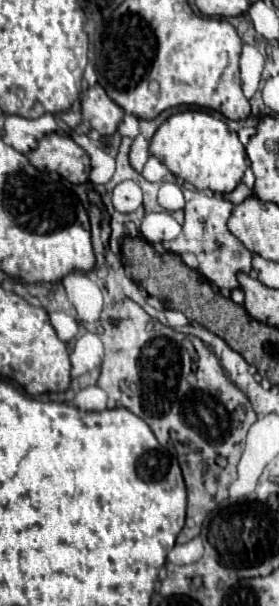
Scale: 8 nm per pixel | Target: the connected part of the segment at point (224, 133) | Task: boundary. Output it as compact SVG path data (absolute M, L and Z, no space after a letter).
M184 111L168 117L154 133L150 153L158 157L176 177L200 191L210 189L214 193L230 193L248 169L248 157L236 131L228 129L222 119L216 119L206 111Z

